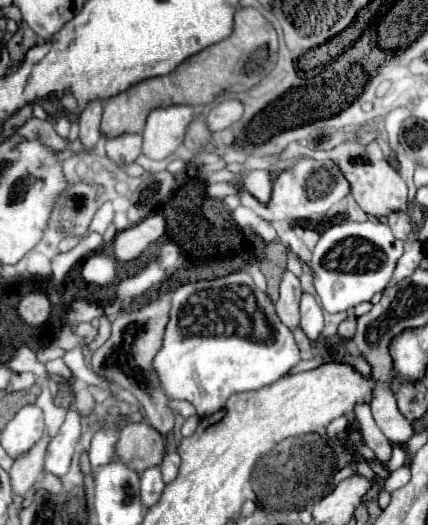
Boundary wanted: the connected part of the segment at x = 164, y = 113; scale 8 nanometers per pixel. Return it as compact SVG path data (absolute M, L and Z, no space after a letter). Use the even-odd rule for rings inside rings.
M167 106L151 110L143 130L143 154L153 160L169 158L183 144L187 126L193 118L193 106Z

